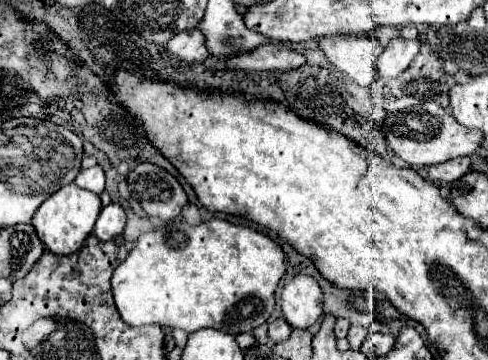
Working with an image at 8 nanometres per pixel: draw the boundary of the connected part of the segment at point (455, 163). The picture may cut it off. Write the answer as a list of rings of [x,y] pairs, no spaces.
[[[455,157],[455,159],[449,159],[445,163],[439,163],[437,167],[429,167],[427,175],[431,181],[451,183],[451,181],[461,179],[465,173],[469,173],[469,169],[471,169],[469,157]]]

